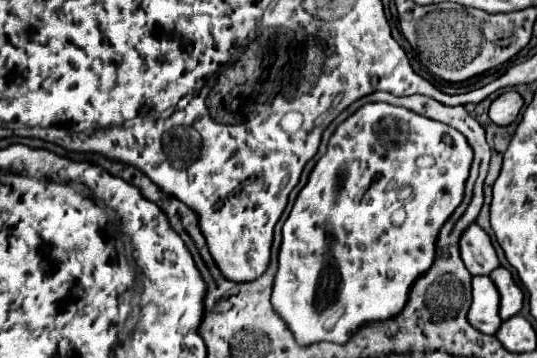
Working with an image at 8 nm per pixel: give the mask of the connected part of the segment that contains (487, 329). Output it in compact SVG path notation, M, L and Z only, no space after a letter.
M489 276L473 278L473 302L469 308L469 324L483 334L497 334L499 324L499 292Z

